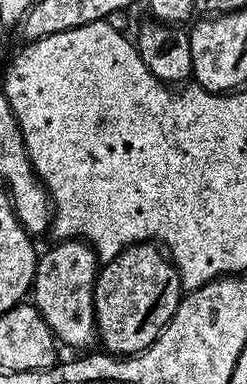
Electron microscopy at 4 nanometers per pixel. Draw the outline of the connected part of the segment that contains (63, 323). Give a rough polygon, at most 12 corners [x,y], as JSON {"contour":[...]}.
{"contour":[[86,240],[38,257],[33,305],[60,345],[96,343],[101,261]]}

